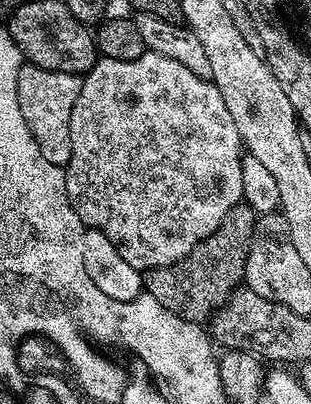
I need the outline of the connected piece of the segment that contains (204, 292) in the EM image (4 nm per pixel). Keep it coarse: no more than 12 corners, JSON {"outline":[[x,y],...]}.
{"outline":[[231,207],[144,292],[208,322],[244,282],[258,214]]}

